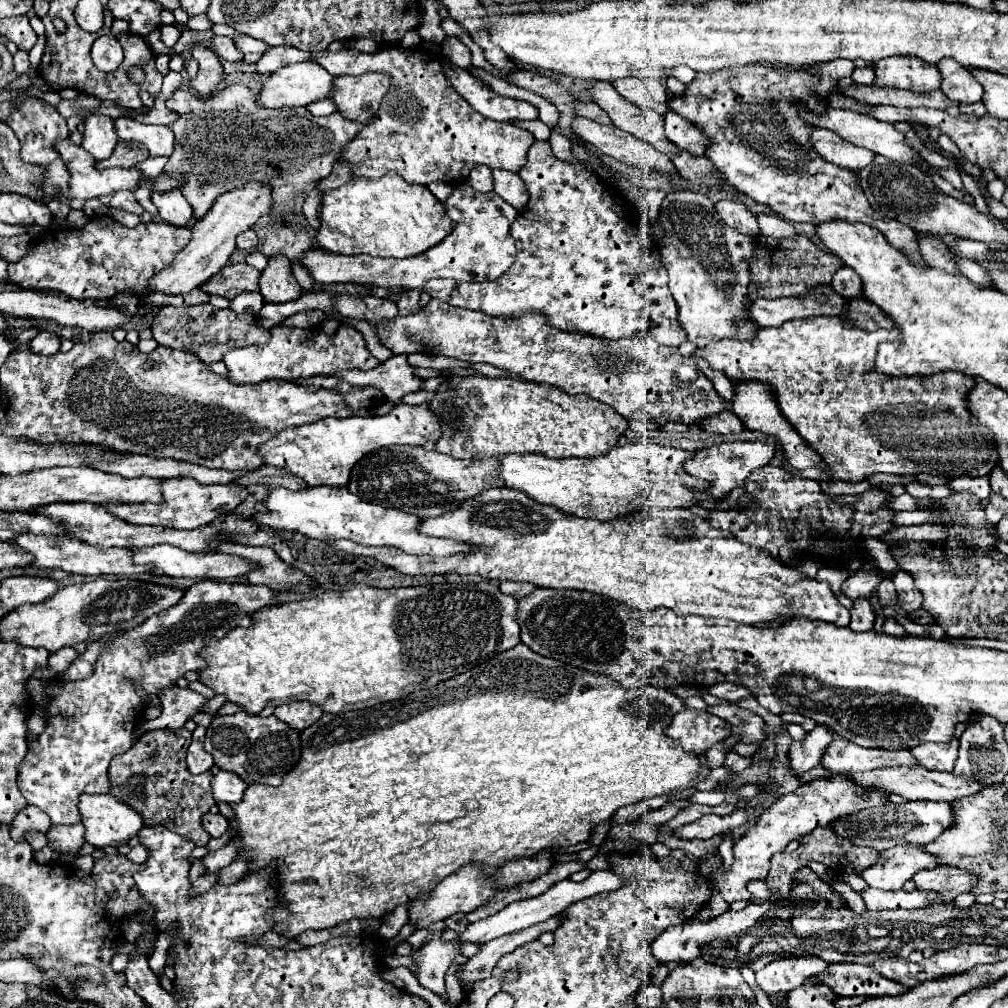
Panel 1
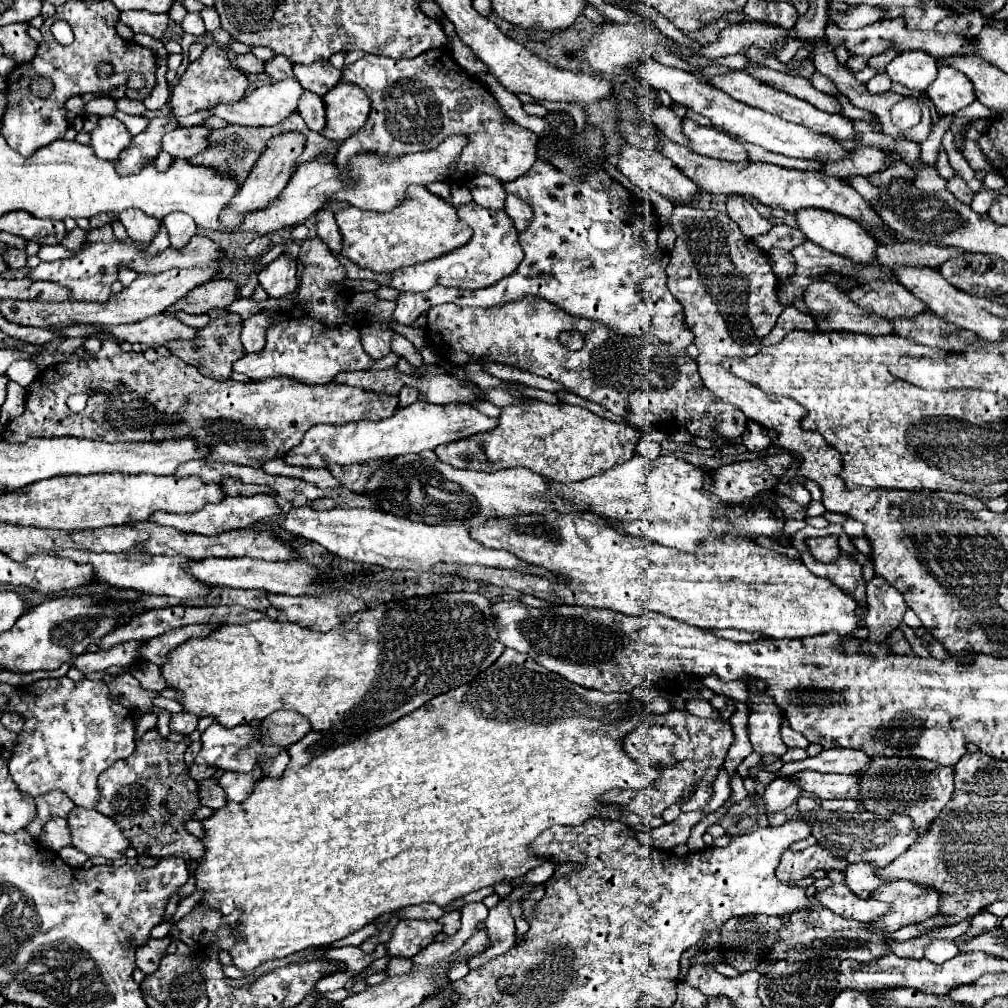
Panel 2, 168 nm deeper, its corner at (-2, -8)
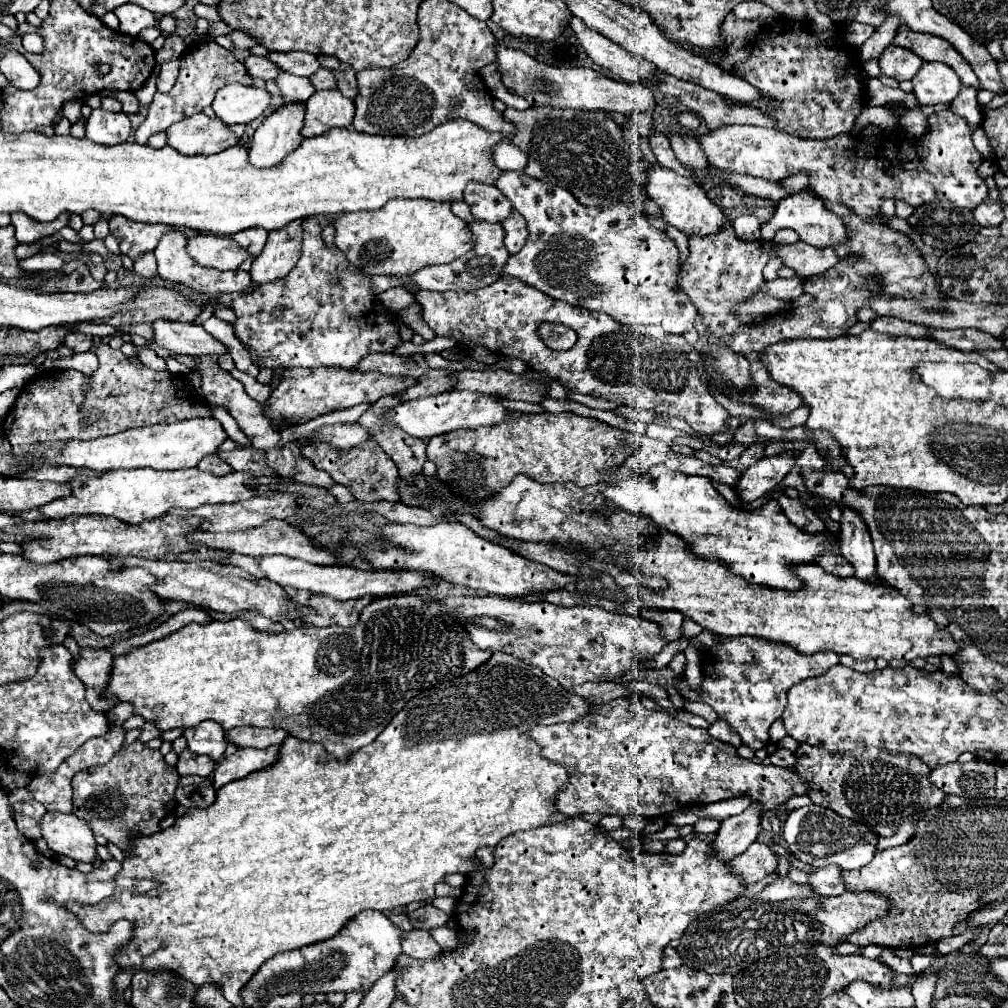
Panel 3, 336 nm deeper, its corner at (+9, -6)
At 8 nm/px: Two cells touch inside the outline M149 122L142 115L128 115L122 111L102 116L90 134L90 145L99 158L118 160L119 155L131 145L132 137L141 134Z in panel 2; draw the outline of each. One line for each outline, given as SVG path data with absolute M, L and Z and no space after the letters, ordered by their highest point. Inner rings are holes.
M122 111L115 112L113 116L125 124L132 137L137 136L137 134L141 134L141 132L143 132L143 130L149 126L148 123L150 122L148 118L142 115L128 115Z
M113 115L100 117L90 134L90 145L96 156L103 160L118 160L119 155L131 145L132 136L125 124Z

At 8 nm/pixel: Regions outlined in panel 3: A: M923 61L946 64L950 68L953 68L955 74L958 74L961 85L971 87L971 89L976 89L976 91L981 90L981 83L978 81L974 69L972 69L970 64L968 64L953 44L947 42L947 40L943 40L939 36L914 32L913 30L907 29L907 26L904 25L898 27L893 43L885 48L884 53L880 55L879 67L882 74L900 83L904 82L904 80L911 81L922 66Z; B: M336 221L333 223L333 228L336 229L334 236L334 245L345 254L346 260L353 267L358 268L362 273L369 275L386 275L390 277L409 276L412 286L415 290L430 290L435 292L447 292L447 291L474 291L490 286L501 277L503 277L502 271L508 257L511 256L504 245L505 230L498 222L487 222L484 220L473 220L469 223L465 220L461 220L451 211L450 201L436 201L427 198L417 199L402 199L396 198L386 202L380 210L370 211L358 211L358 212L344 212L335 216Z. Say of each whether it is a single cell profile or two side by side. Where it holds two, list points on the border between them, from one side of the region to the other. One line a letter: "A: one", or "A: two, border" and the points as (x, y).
A: two, border (892, 43), (910, 49), (922, 61)
B: two, border (468, 223), (467, 227), (473, 237), (469, 250), (448, 263), (425, 265), (409, 276)

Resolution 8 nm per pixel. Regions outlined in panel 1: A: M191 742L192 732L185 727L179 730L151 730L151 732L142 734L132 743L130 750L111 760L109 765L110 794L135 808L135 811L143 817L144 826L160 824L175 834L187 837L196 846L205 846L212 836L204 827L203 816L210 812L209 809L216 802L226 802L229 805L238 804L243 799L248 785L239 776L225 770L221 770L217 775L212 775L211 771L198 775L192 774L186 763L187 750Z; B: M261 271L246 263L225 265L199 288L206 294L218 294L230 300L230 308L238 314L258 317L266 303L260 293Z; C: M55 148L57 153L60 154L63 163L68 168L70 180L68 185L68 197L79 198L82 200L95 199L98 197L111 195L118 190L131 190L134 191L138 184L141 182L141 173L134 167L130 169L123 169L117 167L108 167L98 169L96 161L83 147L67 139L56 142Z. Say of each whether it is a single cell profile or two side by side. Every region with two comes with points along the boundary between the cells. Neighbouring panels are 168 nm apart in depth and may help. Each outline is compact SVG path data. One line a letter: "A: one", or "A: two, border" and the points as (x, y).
A: two, border (214, 775), (210, 780), (210, 787), (215, 802)
B: two, border (259, 291), (244, 291), (230, 300)
C: one

